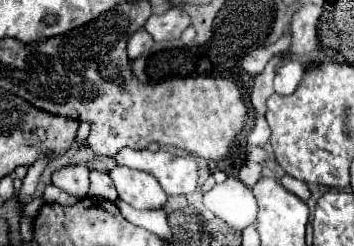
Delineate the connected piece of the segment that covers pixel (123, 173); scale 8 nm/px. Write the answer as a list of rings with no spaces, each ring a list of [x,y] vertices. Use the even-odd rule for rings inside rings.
[[[114,166],[110,170],[110,178],[114,180],[118,198],[128,202],[130,206],[138,210],[164,208],[166,194],[152,174],[132,170],[126,166]]]

